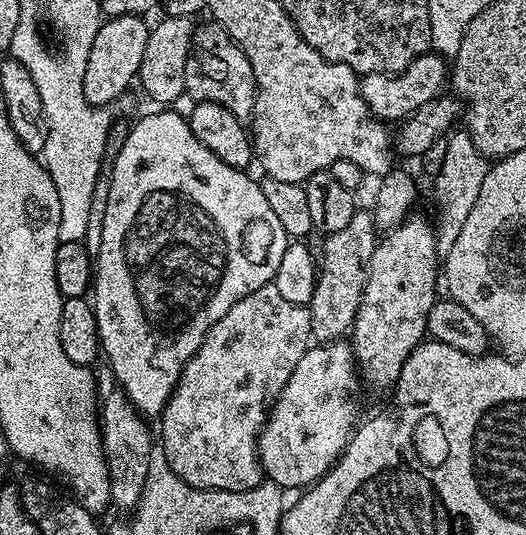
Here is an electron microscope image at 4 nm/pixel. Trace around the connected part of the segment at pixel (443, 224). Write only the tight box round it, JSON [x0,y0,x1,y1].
[434,131,490,258]

